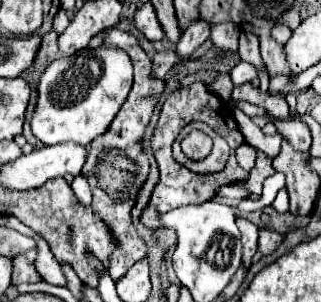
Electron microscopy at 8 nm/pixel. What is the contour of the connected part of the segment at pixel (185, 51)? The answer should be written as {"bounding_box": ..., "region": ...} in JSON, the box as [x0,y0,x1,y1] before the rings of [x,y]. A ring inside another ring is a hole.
{"bounding_box":[177,19,209,59],"region":[[[195,19],[193,25],[187,27],[187,31],[181,35],[179,43],[177,43],[177,53],[181,59],[187,59],[201,43],[205,43],[209,39],[209,25],[205,19]]]}

